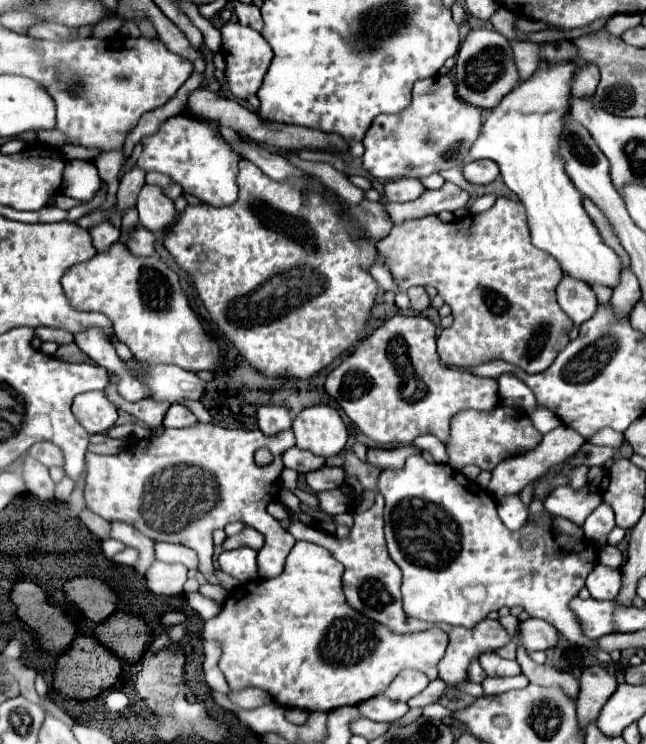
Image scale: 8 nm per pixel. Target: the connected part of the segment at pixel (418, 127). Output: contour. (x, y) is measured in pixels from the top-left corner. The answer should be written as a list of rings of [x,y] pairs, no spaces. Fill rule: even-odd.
[[[431,76],[415,82],[411,104],[399,114],[379,114],[365,138],[363,166],[381,180],[397,180],[405,176],[421,178],[439,170],[459,166],[477,140],[481,128],[481,110],[463,104],[455,94],[449,76]]]

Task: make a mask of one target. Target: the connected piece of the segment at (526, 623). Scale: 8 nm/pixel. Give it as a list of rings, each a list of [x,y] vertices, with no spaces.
[[[527,618],[519,622],[519,640],[527,652],[547,650],[557,644],[557,630],[539,618]]]

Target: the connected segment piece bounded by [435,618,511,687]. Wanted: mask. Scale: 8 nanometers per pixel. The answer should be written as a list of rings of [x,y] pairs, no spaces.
[[[483,618],[483,622],[475,624],[473,628],[459,628],[451,624],[437,624],[435,628],[449,634],[449,646],[437,670],[439,678],[445,684],[451,684],[451,687],[457,687],[467,678],[467,666],[473,656],[497,650],[511,640],[505,628],[491,618]]]

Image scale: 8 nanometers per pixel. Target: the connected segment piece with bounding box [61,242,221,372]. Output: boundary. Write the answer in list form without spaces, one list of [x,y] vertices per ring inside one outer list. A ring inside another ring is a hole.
[[[123,244],[111,246],[107,252],[95,254],[91,260],[83,264],[75,264],[67,270],[67,274],[61,280],[65,296],[69,298],[71,306],[77,310],[85,312],[101,312],[113,322],[115,336],[129,346],[133,356],[137,360],[145,360],[149,364],[175,364],[183,370],[191,372],[215,372],[219,366],[221,350],[215,338],[211,338],[203,328],[193,310],[189,308],[189,300],[185,292],[179,286],[177,274],[159,260],[159,256],[149,256],[149,258],[139,258],[131,256],[129,250]]]

